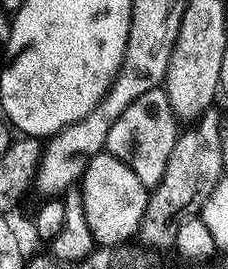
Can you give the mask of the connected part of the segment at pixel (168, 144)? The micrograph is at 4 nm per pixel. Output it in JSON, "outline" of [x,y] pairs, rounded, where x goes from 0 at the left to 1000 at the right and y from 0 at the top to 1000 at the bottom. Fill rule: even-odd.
{"outline":[[[697,323],[614,353],[504,442],[474,487],[456,554],[539,599],[579,651],[614,665],[614,680],[671,695],[702,680],[719,621],[737,621],[737,576],[754,576],[785,491],[789,465],[741,390],[728,335]]]}

